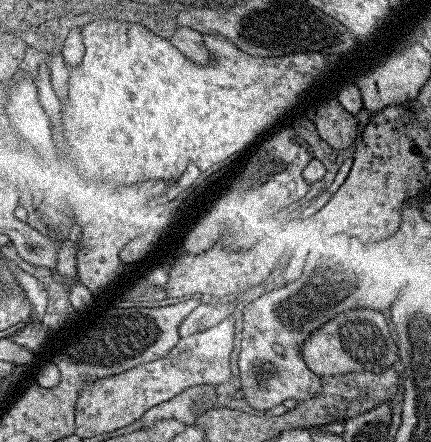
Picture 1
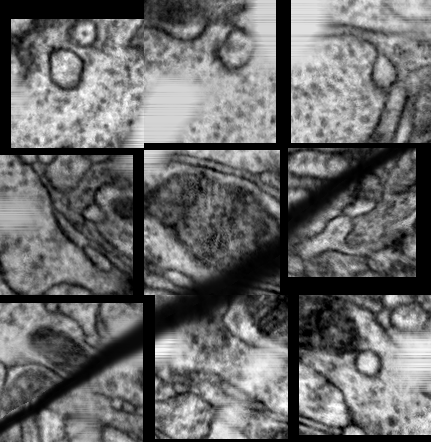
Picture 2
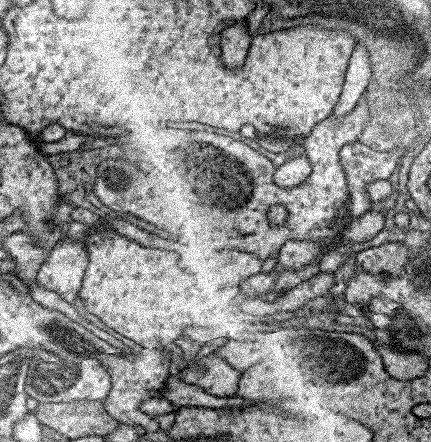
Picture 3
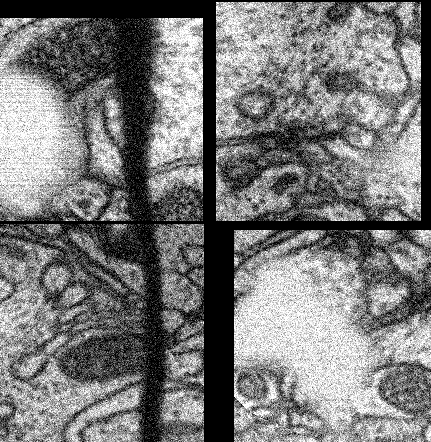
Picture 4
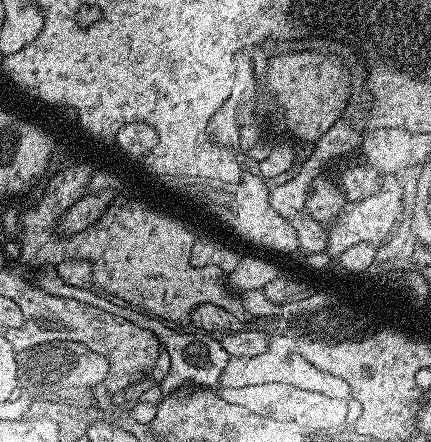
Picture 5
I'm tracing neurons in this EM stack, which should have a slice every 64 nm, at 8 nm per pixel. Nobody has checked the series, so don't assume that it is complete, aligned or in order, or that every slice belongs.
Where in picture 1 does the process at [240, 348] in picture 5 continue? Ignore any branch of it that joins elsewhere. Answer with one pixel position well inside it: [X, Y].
[202, 317]

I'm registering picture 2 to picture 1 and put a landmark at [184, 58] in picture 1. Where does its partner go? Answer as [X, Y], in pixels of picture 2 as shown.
[247, 56]

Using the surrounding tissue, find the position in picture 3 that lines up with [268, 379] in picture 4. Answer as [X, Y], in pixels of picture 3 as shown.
[185, 364]

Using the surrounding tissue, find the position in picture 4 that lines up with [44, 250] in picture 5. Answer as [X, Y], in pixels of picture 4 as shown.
[428, 278]

